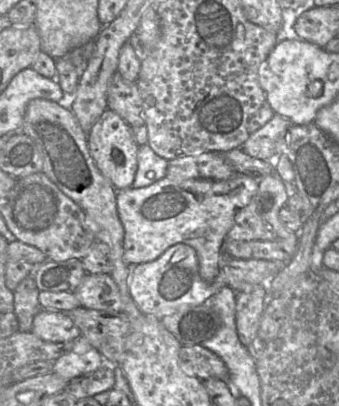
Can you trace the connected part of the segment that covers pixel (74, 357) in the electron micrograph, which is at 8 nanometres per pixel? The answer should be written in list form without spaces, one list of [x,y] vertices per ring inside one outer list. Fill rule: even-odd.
[[[94,348],[72,351],[54,361],[51,373],[56,373],[70,382],[76,377],[97,371],[105,364],[107,363],[103,356]]]

